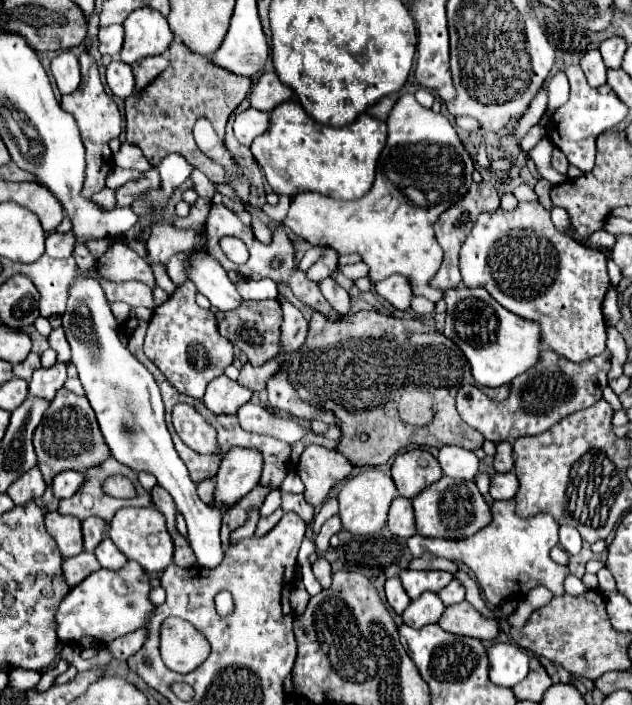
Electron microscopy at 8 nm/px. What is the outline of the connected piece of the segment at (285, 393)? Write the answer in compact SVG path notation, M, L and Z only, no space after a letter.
M282 370L276 378L270 380L270 384L266 386L266 392L270 392L268 394L268 402L270 402L274 412L290 412L292 416L296 416L300 420L322 420L326 424L334 424L336 422L334 414L318 412L316 408L306 406L298 398L296 390L290 386L290 382L286 378L286 370Z

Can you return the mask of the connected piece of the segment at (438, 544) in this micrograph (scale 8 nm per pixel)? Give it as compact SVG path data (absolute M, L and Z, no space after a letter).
M502 500L502 502L494 502L494 518L492 522L482 528L480 532L476 532L474 536L468 536L464 540L448 540L448 538L426 538L420 534L414 534L408 540L408 548L412 552L412 556L422 556L424 552L432 552L434 556L442 556L442 558L450 558L454 562L462 562L466 566L470 566L470 570L474 572L478 584L482 586L484 598L486 602L498 606L498 602L514 598L520 600L524 598L524 594L528 594L532 588L536 588L538 584L544 584L548 590L552 590L554 596L564 594L562 582L568 576L568 568L556 564L550 558L550 548L554 548L558 544L558 524L550 518L550 514L538 514L534 518L520 518L514 512L514 500Z

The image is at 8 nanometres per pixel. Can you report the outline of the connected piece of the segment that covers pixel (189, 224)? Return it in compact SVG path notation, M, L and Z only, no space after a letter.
M198 198L196 204L190 208L190 214L186 218L176 218L176 226L182 228L202 228L208 218L208 200Z

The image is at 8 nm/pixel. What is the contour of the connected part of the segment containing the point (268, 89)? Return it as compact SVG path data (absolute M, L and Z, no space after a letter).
M264 72L258 82L252 88L252 96L250 96L250 104L256 110L264 110L270 112L272 108L276 108L278 104L290 100L294 96L294 92L290 90L290 86L282 84L276 72Z

